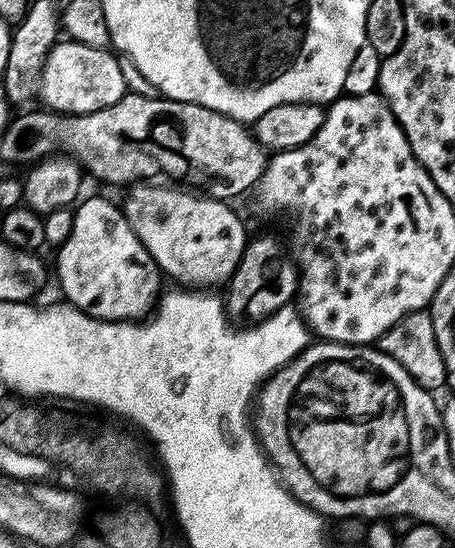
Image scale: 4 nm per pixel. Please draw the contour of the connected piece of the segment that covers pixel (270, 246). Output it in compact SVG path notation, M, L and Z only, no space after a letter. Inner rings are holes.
M258 236L249 241L246 249L242 251L240 262L236 270L231 274L228 281L230 293L225 293L224 303L227 317L231 321L250 320L249 322L261 322L267 320L272 314L276 314L281 308L287 307L297 297L298 294L298 269L293 259L287 258L288 252L274 236Z

